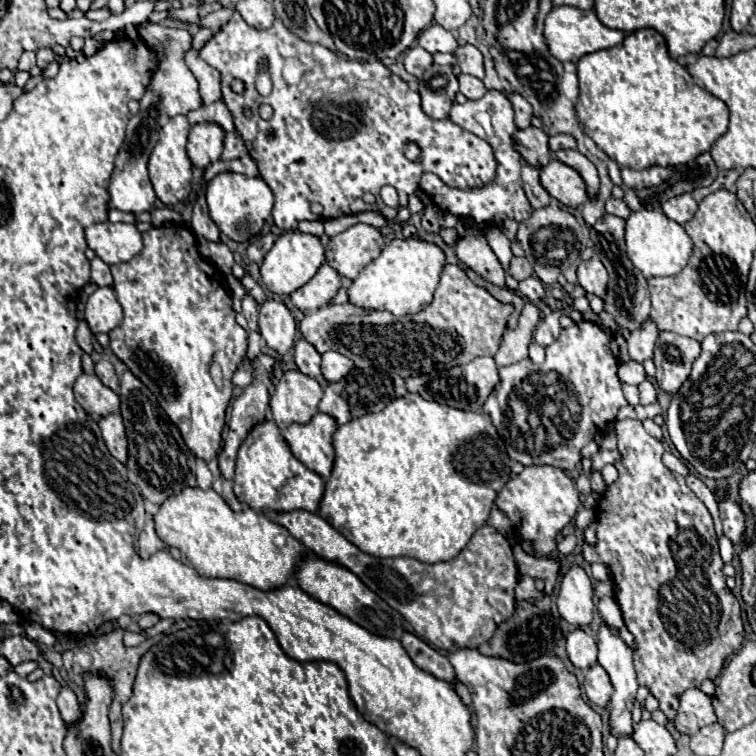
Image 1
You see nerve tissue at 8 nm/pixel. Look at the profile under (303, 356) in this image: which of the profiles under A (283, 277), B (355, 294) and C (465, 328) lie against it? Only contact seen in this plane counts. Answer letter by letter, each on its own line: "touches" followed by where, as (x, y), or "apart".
A: apart
B: apart
C: touches (311, 345)

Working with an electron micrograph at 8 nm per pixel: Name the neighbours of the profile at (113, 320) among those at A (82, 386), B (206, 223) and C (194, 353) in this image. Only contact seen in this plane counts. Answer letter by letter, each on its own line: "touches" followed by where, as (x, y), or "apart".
A: apart
B: apart
C: touches (120, 308)

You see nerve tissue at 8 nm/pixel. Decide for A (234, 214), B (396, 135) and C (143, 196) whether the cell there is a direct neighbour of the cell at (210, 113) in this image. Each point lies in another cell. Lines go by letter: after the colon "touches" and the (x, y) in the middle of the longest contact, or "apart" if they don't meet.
A: apart
B: touches (229, 111)
C: touches (194, 109)

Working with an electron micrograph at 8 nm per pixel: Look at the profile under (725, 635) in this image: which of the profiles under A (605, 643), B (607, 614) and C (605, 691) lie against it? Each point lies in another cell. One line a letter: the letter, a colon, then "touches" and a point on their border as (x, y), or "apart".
A: touches (634, 669)
B: touches (619, 609)
C: apart

